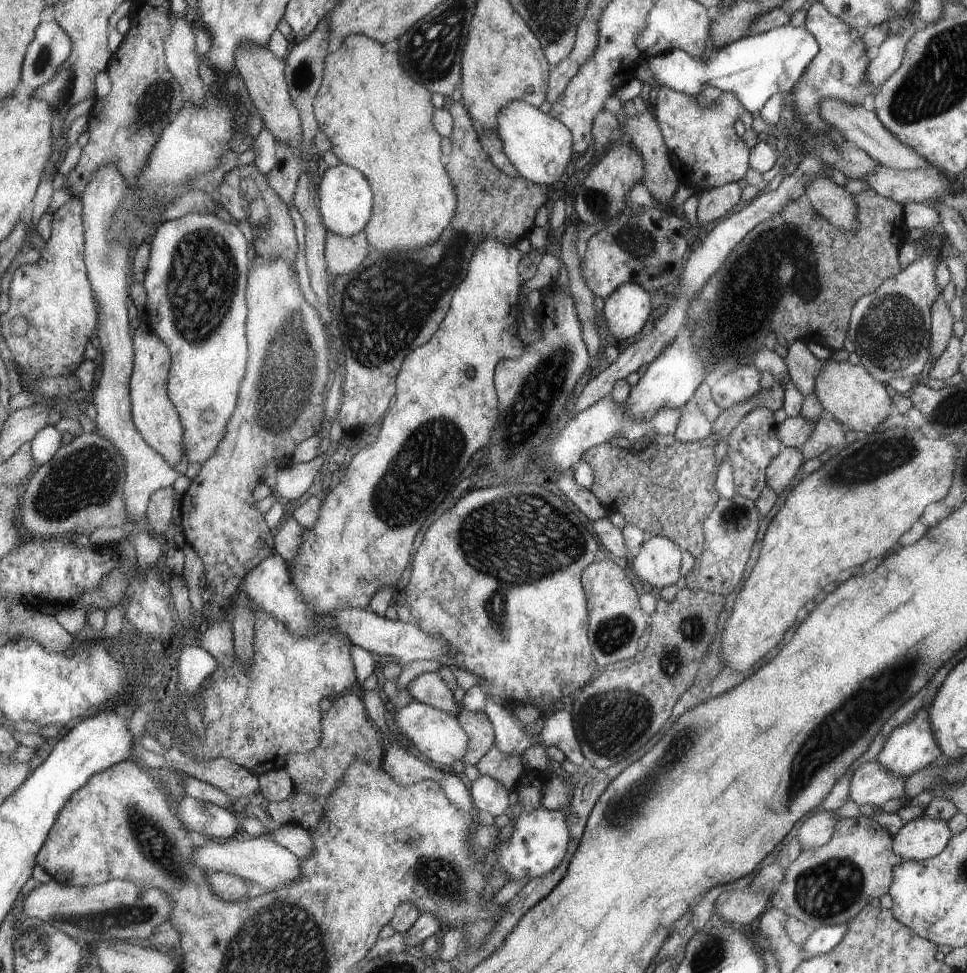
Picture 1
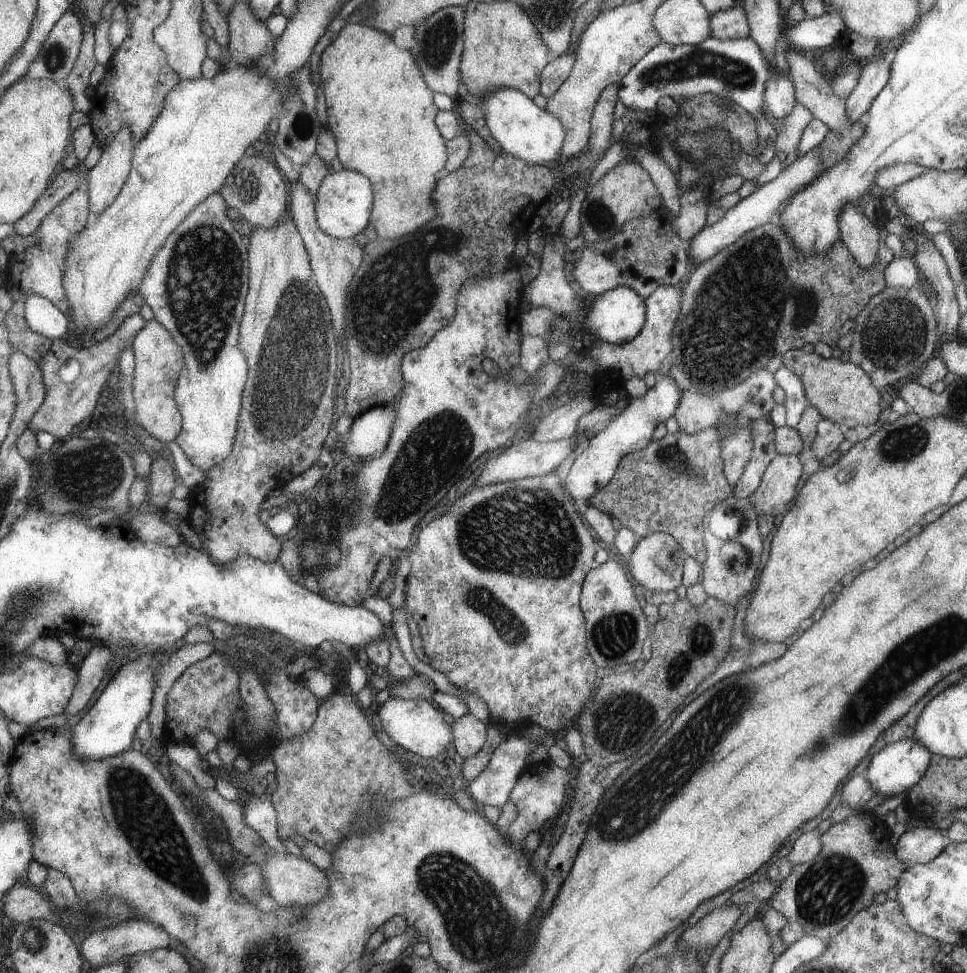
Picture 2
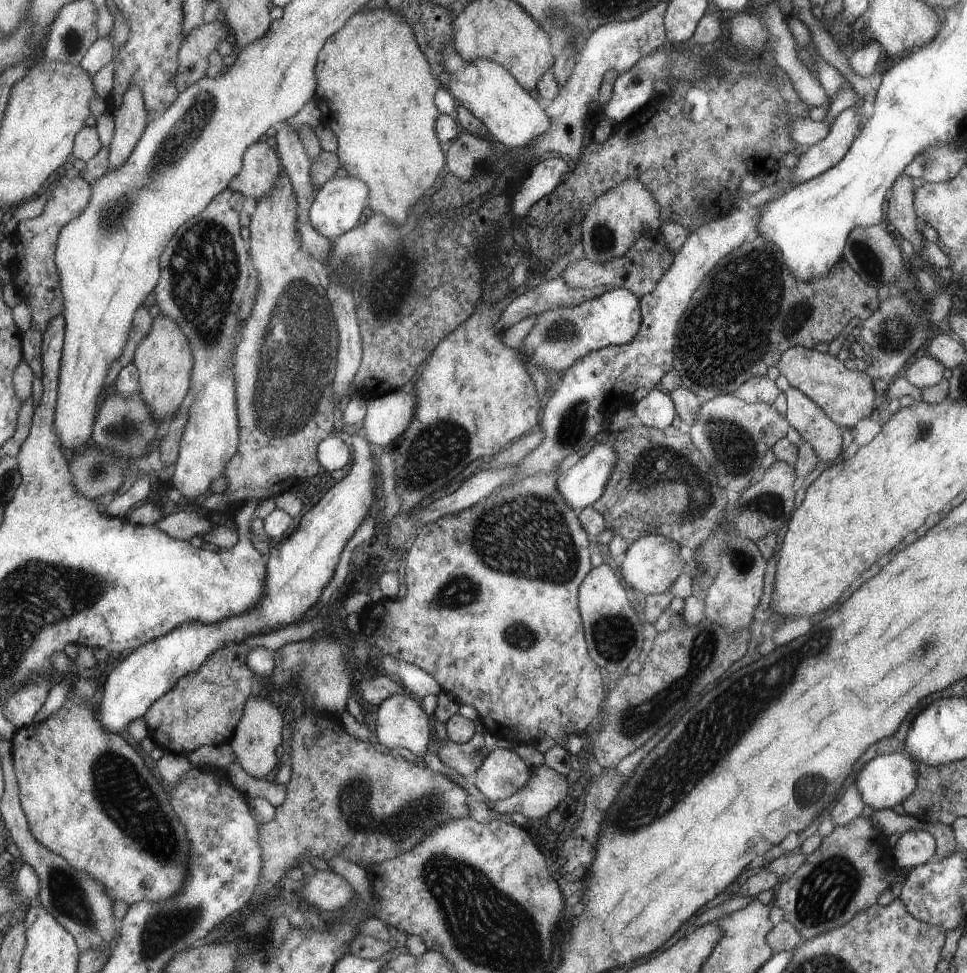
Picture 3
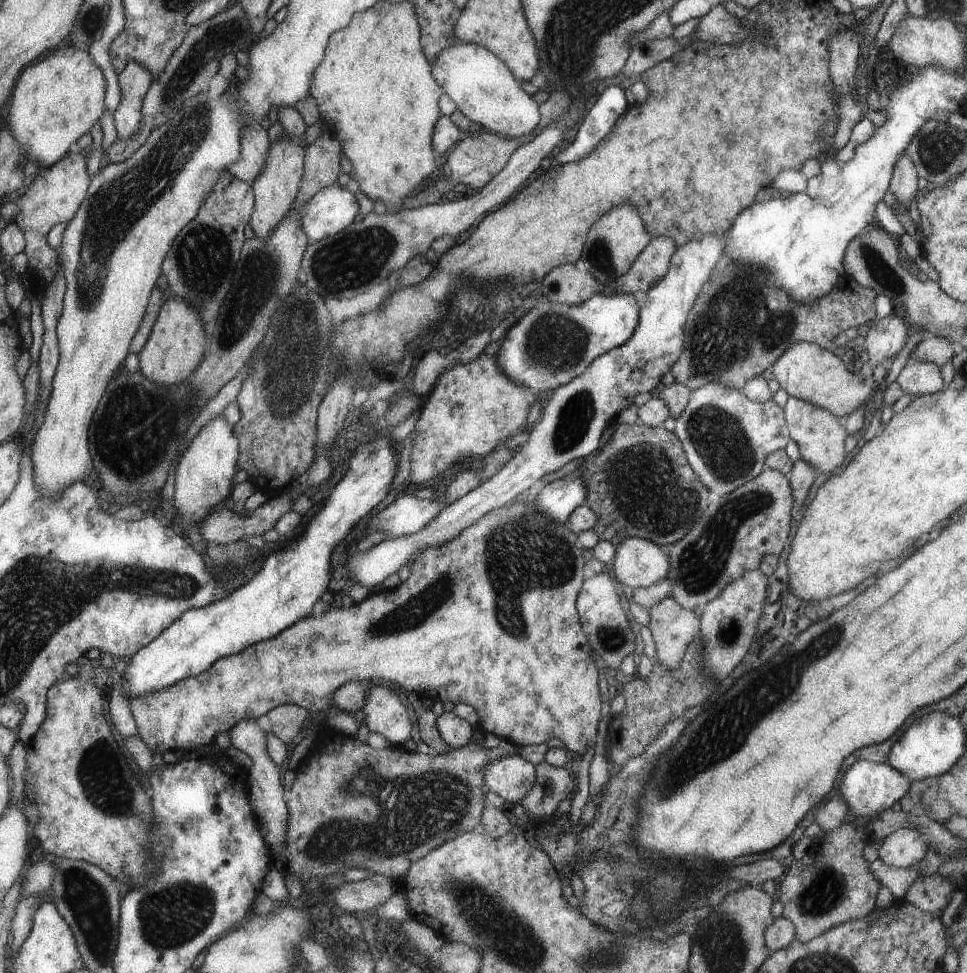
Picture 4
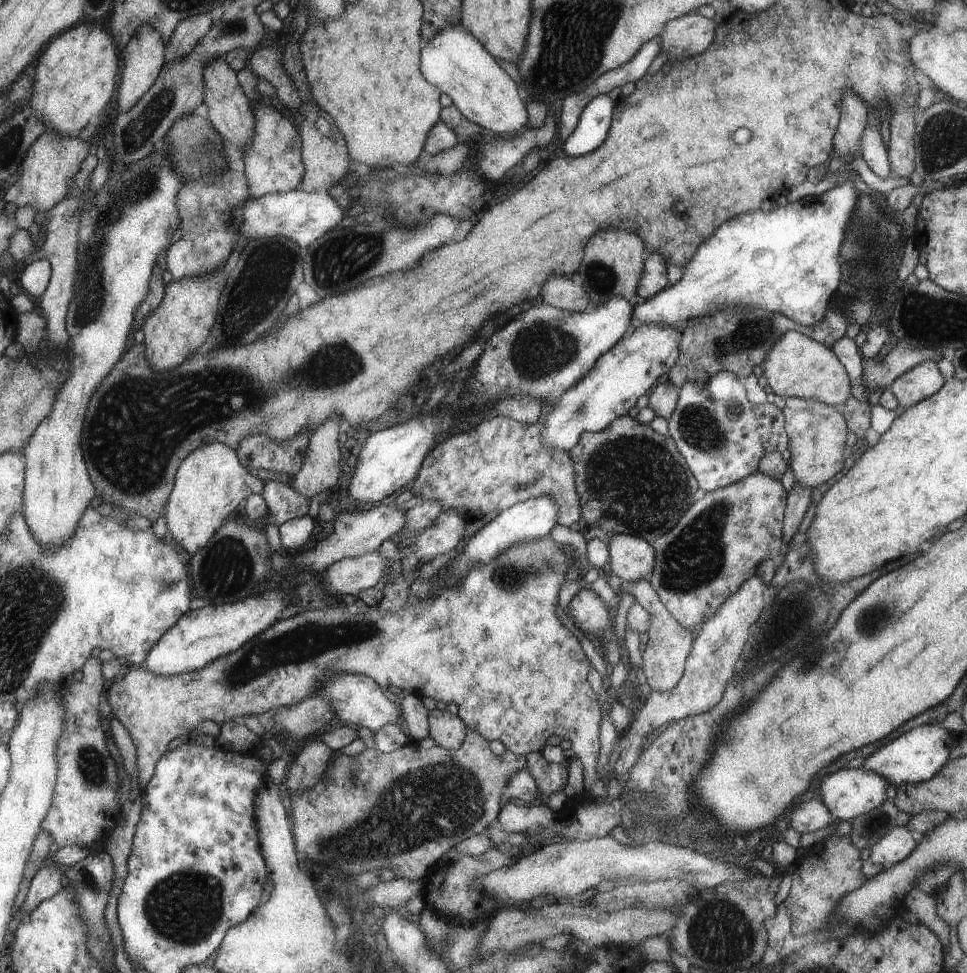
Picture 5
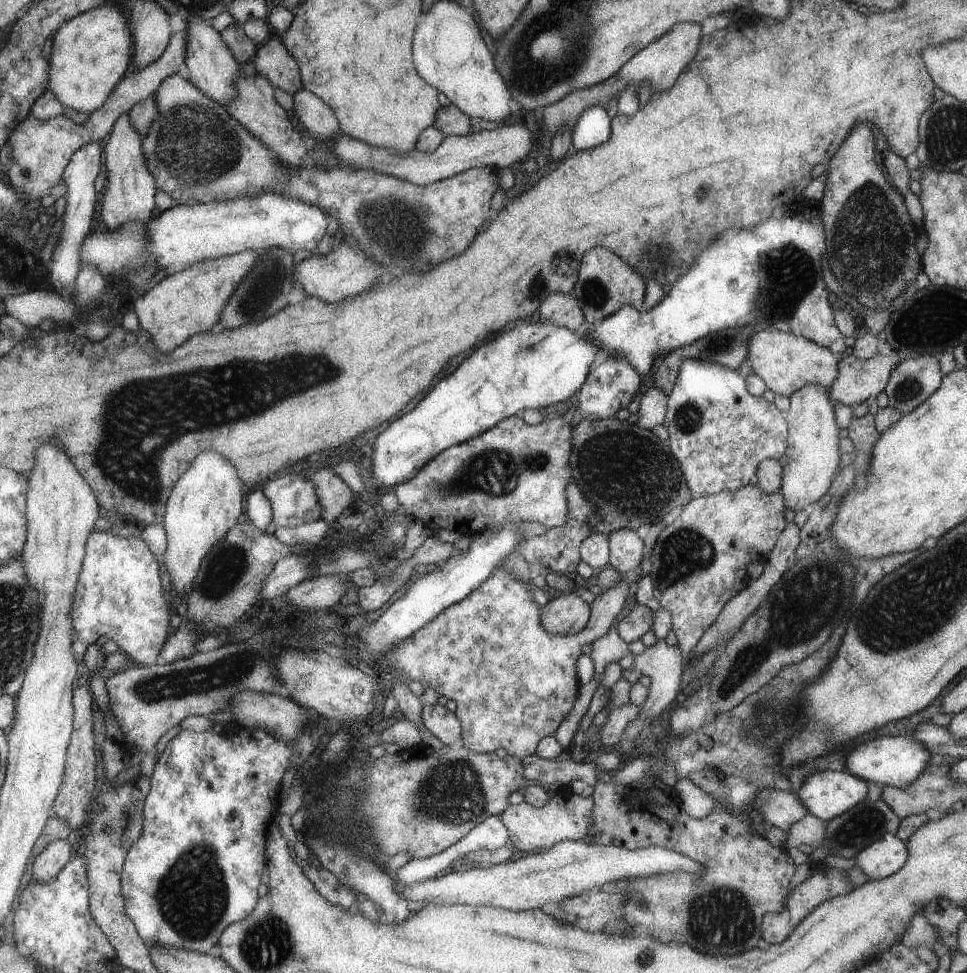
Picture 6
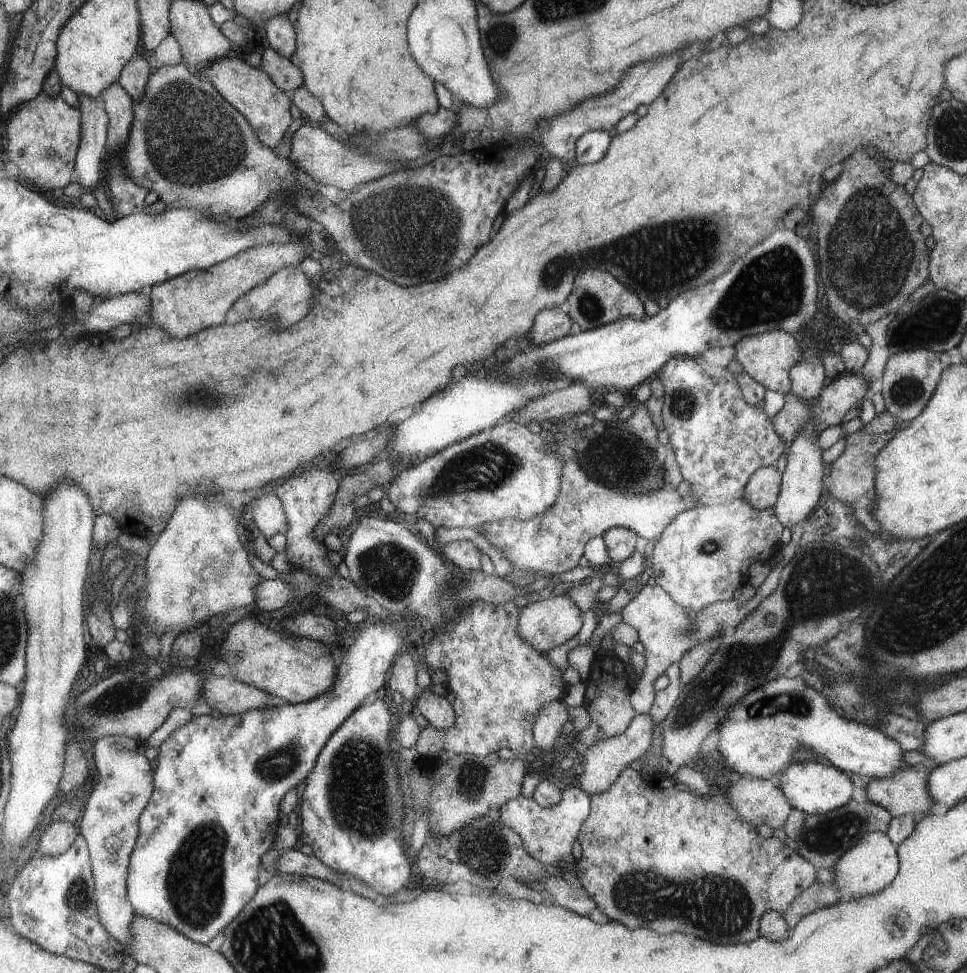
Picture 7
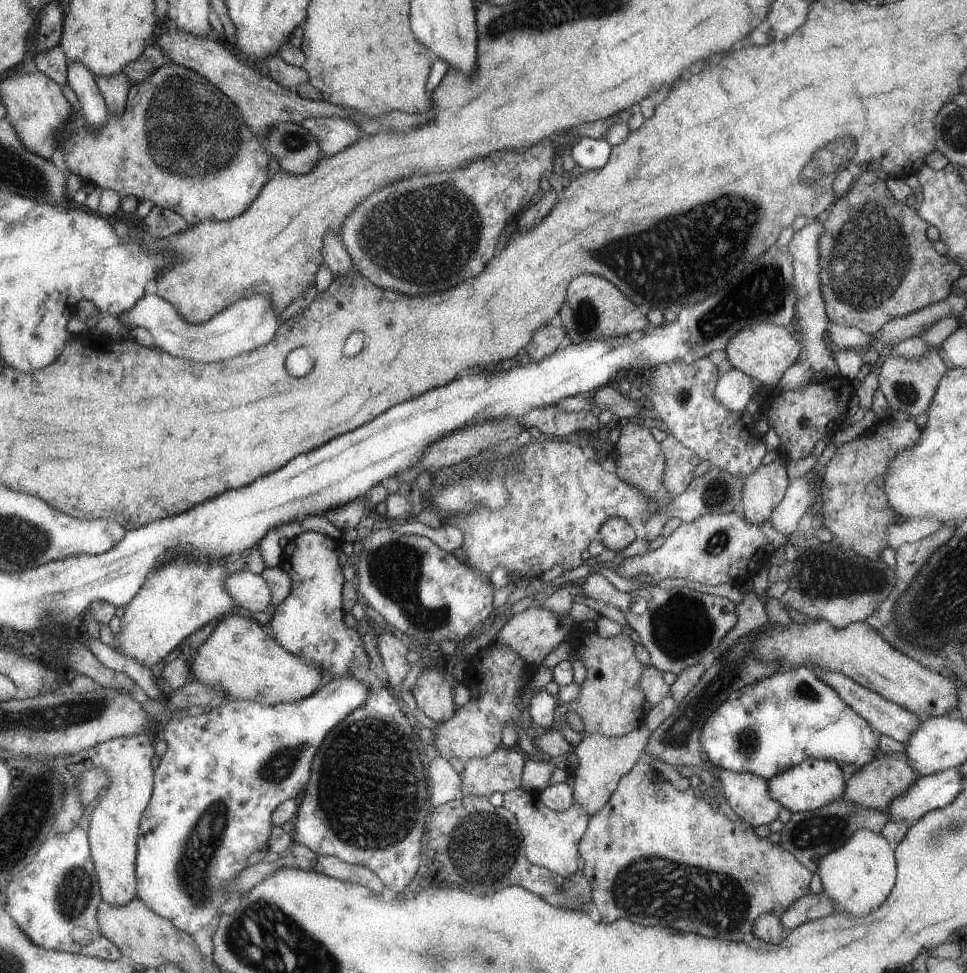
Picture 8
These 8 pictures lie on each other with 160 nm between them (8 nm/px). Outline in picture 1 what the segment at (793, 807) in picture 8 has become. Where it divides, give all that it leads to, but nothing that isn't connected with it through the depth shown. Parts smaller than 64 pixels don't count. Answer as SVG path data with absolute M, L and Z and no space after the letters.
M927 707L915 711L914 716L909 721L889 734L886 744L873 760L881 765L887 772L897 775L898 777L903 777L904 779L907 779L914 772L917 772L917 770L921 770L921 768L927 766L942 753L940 747L937 746L929 723Z

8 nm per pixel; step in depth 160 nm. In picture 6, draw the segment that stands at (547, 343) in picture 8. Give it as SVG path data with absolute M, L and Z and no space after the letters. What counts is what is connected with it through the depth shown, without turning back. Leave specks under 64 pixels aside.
M551 293L543 300L541 308L535 317L545 324L579 331L585 326L584 316L578 302L571 294Z

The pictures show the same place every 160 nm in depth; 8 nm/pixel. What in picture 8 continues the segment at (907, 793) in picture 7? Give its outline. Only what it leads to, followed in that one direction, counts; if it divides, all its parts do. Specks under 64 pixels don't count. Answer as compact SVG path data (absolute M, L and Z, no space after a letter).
M881 753L857 769L850 777L844 779L844 793L840 798L858 807L883 811L895 797L898 797L898 794L907 790L908 786L911 786L917 778L919 778L917 771L908 765L908 758L904 753Z

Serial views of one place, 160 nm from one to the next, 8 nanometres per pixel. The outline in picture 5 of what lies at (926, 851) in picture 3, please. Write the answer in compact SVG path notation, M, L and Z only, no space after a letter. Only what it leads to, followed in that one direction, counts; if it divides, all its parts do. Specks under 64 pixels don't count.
M895 826L870 846L868 860L882 869L903 861L916 848L911 833L904 826Z

